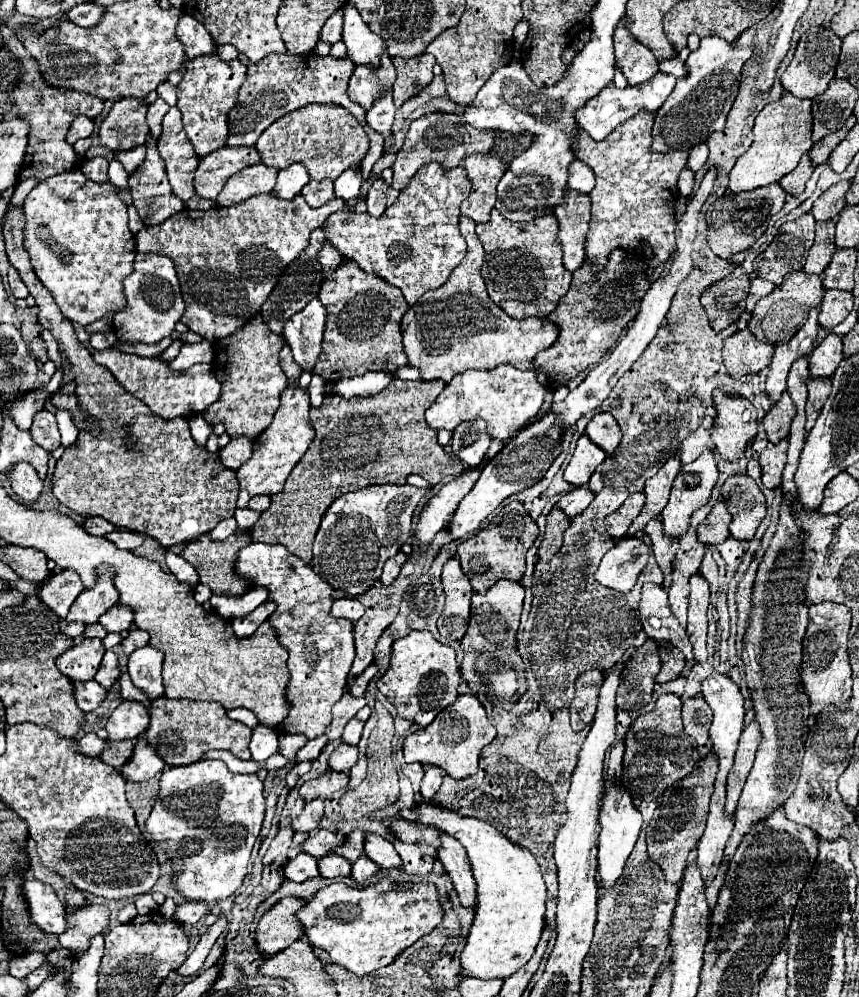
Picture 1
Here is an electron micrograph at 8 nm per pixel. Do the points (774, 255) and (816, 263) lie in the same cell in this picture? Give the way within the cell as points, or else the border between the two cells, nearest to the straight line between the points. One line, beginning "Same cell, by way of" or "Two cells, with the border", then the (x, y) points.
Two cells, with the border (803, 270), (803, 266), (805, 265), (805, 262), (807, 261), (809, 255), (809, 250), (811, 249), (811, 246), (813, 246), (815, 241), (816, 221)

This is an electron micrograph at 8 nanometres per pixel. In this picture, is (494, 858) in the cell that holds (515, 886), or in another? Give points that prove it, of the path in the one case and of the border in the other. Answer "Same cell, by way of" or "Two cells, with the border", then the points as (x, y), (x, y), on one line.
Same cell, by way of (501, 872)

